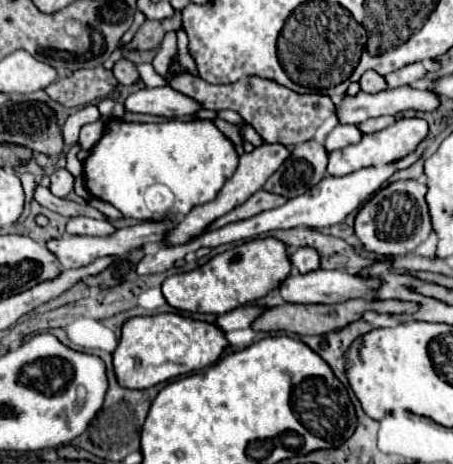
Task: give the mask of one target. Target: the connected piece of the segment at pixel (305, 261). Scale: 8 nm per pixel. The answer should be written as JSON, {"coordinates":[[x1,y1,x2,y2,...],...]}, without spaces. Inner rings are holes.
{"coordinates":[[310,246,290,248,290,260,294,268,298,268,302,274,320,268,320,254,316,248,310,248]]}

